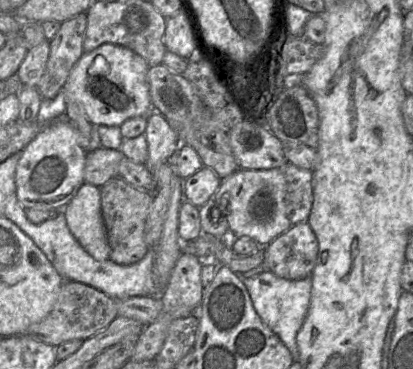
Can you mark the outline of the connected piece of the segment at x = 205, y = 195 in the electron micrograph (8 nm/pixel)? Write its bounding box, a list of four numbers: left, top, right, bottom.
[184,167,221,208]

